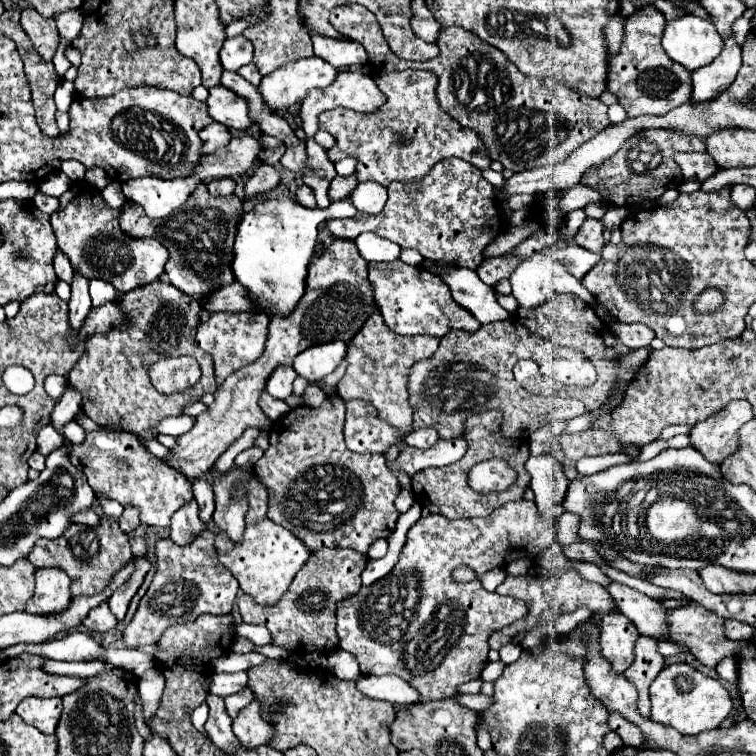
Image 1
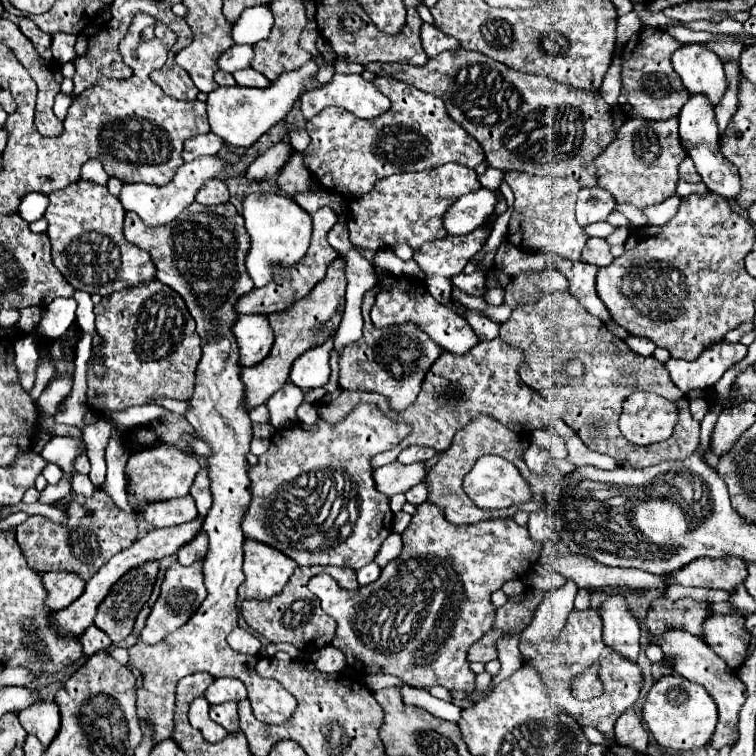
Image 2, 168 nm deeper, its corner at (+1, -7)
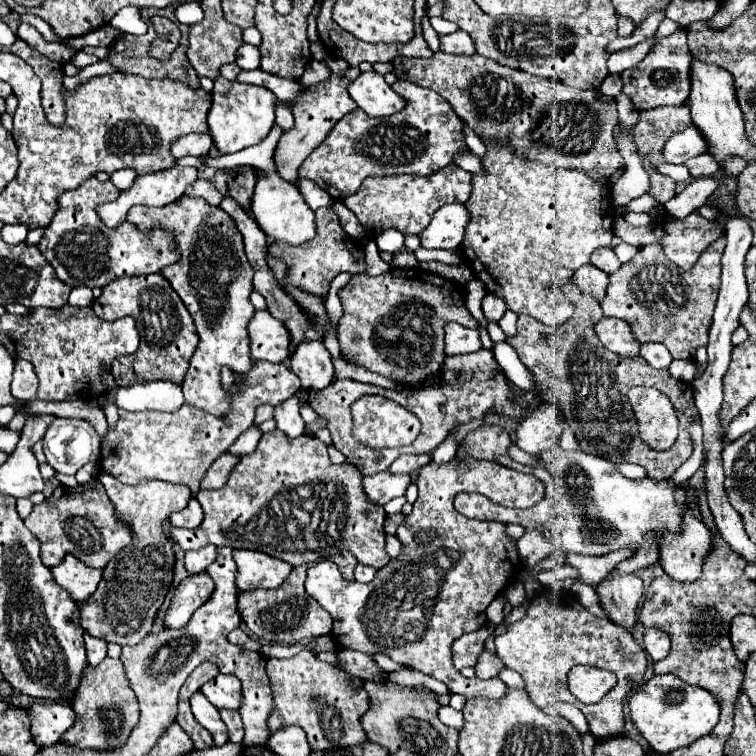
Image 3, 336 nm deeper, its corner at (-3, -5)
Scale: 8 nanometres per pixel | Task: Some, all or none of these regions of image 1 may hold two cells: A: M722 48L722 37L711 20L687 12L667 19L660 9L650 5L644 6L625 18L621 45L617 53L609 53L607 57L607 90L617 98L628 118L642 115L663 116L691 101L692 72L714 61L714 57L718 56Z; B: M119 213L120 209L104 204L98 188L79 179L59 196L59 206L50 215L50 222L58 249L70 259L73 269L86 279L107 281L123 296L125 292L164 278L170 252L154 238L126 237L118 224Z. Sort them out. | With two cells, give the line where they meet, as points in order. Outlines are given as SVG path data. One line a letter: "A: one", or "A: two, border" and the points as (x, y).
A: two, border (667, 19), (662, 28), (661, 47), (668, 56), (681, 63), (691, 73)
B: one

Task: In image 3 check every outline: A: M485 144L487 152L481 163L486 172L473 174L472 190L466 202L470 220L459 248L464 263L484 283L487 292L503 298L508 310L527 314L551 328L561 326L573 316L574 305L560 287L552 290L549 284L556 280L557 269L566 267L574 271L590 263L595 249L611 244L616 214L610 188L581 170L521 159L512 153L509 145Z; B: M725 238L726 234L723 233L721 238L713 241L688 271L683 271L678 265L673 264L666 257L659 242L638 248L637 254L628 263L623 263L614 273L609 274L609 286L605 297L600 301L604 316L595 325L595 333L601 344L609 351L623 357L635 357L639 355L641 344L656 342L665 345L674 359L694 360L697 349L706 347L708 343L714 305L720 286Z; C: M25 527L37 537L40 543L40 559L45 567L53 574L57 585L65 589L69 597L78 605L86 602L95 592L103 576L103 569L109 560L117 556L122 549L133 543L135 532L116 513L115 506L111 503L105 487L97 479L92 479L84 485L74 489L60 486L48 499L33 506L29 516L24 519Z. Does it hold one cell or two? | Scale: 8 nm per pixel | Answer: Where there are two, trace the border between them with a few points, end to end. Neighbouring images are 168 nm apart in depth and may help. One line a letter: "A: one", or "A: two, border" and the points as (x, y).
A: one
B: two, border (604, 316), (615, 316), (627, 323), (634, 338), (640, 344)
C: two, border (49, 569), (68, 554), (72, 554), (88, 566), (101, 570)

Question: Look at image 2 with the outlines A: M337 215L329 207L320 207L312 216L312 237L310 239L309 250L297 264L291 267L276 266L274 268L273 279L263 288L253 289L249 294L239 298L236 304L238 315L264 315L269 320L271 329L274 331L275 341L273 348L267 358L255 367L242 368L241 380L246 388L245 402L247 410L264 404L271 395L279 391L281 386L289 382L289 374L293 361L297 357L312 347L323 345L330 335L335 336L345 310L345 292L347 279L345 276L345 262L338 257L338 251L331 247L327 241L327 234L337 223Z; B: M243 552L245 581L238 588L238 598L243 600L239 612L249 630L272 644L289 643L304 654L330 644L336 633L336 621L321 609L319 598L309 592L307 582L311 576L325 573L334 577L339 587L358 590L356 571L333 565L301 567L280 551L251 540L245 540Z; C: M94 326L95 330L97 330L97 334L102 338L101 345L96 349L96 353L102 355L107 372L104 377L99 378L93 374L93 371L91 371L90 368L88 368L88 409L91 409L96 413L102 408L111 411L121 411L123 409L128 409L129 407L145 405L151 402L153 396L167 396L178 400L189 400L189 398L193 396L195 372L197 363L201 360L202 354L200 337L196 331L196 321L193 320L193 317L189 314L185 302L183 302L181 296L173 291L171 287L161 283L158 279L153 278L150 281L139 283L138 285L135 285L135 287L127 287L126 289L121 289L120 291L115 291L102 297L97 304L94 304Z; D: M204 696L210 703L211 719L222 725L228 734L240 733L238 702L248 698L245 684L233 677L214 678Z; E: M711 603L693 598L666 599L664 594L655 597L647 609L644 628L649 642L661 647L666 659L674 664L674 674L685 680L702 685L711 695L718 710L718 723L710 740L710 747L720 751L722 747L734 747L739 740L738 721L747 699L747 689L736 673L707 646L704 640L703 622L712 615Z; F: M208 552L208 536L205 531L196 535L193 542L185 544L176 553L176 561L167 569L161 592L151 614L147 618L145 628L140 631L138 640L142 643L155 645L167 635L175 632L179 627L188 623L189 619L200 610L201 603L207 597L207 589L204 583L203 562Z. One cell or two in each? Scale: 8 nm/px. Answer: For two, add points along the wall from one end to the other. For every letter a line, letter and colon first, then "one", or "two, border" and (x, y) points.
A: two, border (338, 257), (305, 296), (282, 310), (265, 315)
B: two, border (298, 566), (278, 593), (268, 598), (245, 598), (243, 600)
C: one
D: two, border (237, 702), (225, 701), (210, 704)
E: two, border (647, 633), (658, 637), (669, 629), (679, 628), (693, 634), (702, 641)
F: two, border (175, 561), (182, 565), (191, 565), (195, 561), (201, 562)

